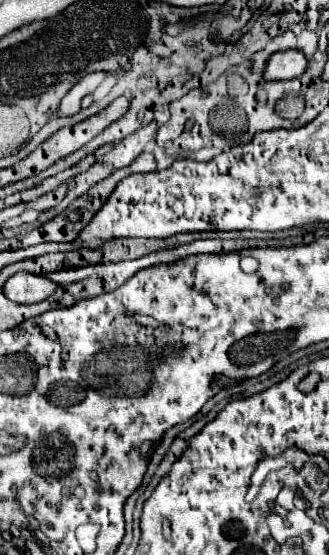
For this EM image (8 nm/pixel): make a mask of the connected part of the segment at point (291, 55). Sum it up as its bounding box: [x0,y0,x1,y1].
[263,49,307,81]

